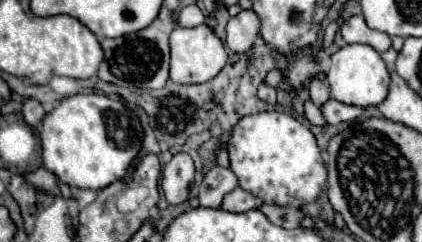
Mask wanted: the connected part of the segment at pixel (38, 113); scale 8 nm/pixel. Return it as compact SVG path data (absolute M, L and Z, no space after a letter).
M26 99L26 101L24 101L24 107L22 107L22 115L24 115L24 121L26 121L28 125L38 127L40 121L42 121L42 117L46 115L46 111L44 111L44 107L42 107L40 101L36 101L36 99Z

